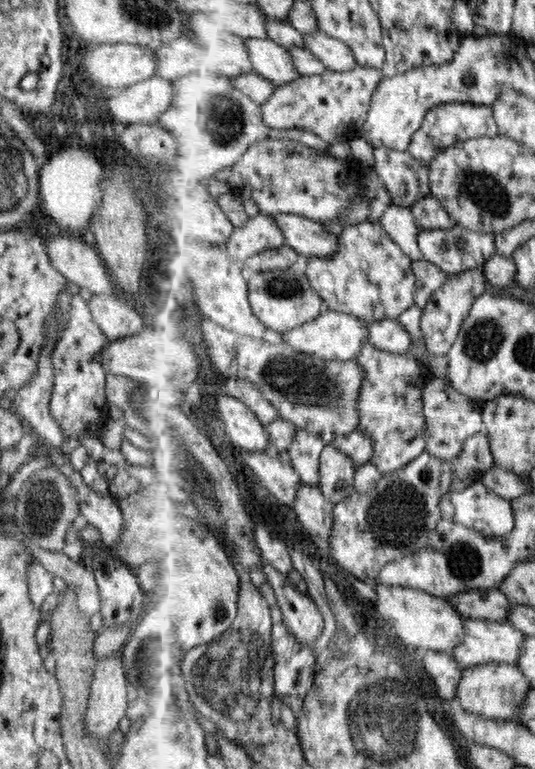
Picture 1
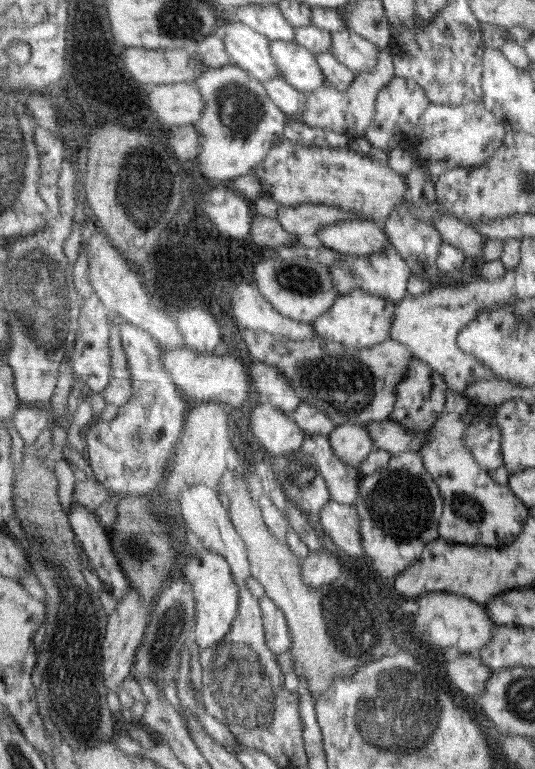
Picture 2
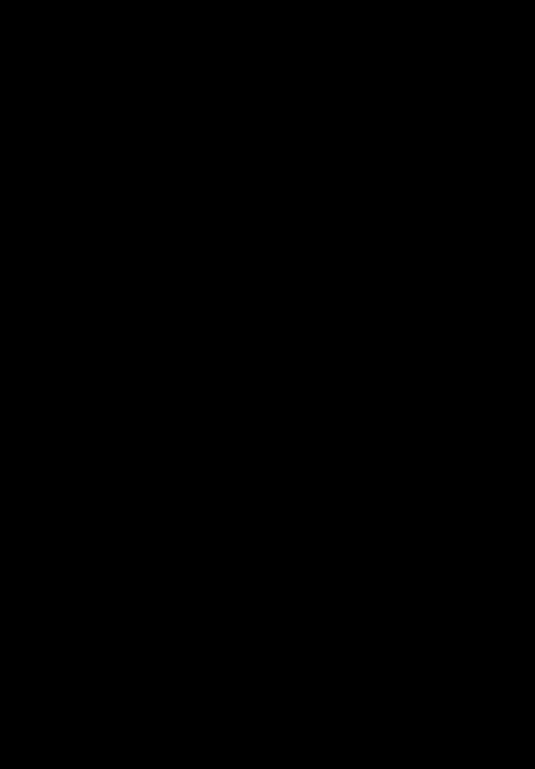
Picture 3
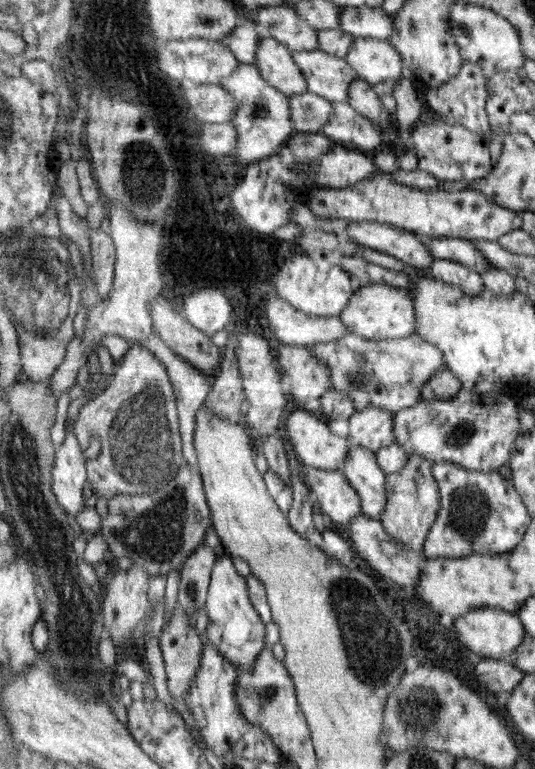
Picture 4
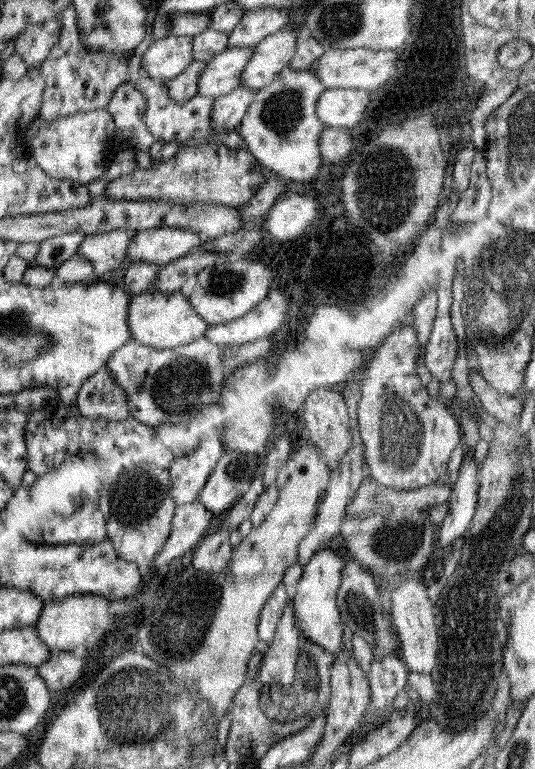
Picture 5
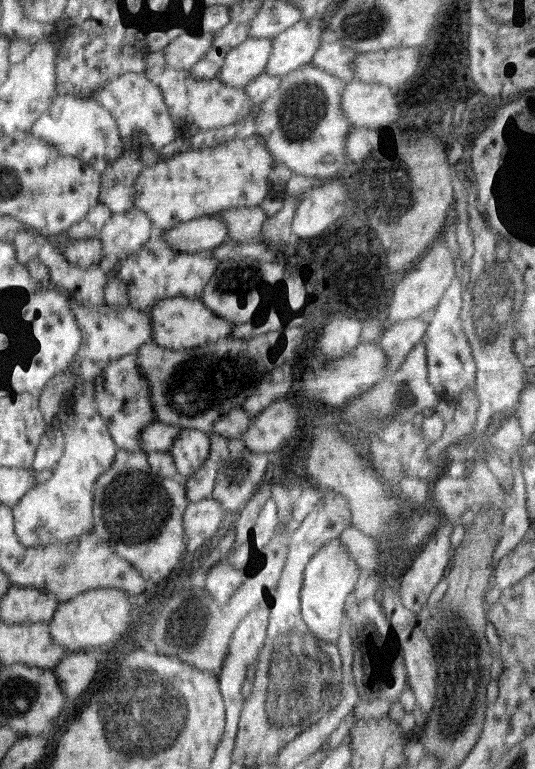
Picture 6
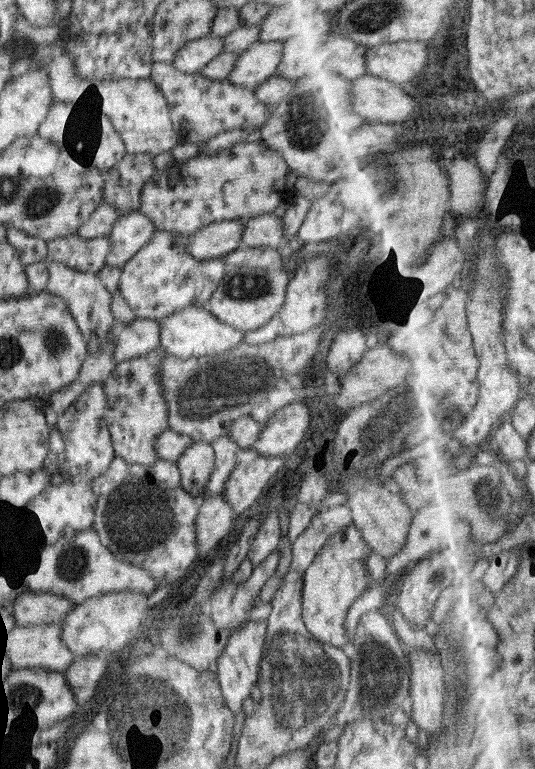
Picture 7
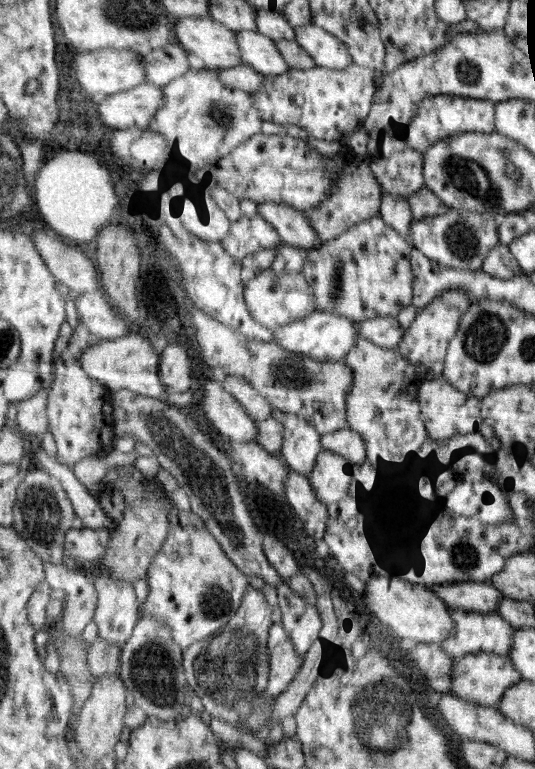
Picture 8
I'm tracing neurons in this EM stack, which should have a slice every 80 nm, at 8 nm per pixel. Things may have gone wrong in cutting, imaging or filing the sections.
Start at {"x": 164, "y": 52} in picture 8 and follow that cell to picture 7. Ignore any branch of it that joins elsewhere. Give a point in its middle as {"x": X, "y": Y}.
{"x": 349, "y": 58}

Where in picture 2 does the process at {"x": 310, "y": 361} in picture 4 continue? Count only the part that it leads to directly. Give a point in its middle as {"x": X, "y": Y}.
{"x": 268, "y": 386}

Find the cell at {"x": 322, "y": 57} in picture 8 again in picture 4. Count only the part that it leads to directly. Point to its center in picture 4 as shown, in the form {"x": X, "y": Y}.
{"x": 376, "y": 61}

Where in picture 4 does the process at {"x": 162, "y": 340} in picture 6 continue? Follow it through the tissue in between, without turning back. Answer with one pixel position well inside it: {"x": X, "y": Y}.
{"x": 381, "y": 312}

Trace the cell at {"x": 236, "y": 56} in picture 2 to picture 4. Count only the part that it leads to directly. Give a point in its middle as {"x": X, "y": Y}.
{"x": 274, "y": 62}

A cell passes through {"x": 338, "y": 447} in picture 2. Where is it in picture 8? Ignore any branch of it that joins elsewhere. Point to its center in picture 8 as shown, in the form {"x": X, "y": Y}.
{"x": 330, "y": 476}

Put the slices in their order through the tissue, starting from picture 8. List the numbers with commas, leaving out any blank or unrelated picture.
8, 1, 7, 6, 2, 5, 4

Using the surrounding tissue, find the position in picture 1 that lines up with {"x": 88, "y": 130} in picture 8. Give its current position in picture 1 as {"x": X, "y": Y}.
{"x": 88, "y": 125}

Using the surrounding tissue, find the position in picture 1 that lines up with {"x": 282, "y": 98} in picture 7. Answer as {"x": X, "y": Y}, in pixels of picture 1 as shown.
{"x": 253, "y": 97}

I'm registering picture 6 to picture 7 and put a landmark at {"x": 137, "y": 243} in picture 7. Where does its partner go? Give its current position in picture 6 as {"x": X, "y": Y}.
{"x": 135, "y": 237}

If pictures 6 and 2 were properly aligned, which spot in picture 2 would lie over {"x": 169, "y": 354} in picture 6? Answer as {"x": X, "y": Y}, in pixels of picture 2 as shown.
{"x": 365, "y": 354}

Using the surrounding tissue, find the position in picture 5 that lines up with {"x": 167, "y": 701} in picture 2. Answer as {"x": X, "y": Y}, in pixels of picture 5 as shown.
{"x": 372, "y": 697}

